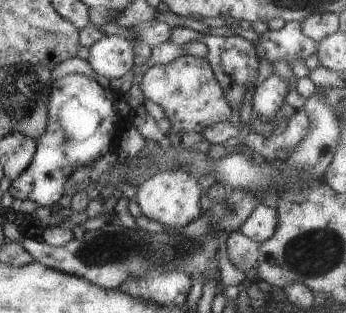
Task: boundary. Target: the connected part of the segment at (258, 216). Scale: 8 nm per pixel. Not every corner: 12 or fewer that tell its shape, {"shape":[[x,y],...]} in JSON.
{"shape":[[257,205],[238,231],[261,244],[275,233],[276,209]]}

